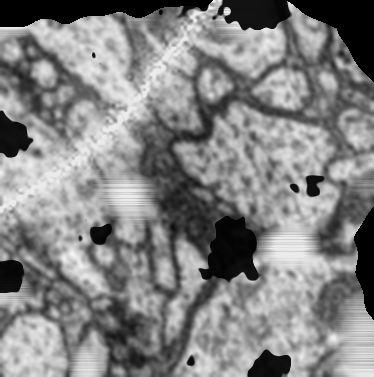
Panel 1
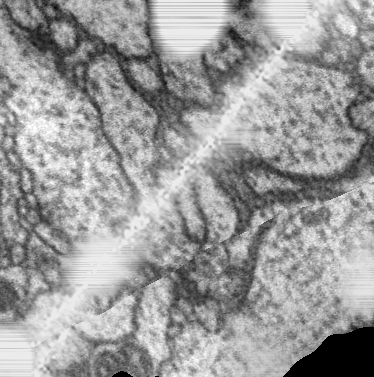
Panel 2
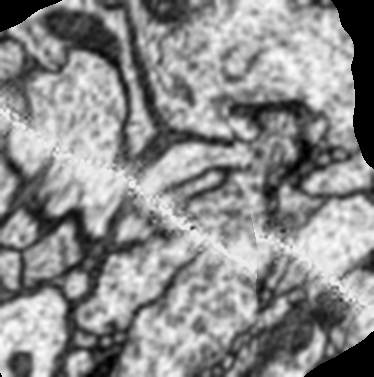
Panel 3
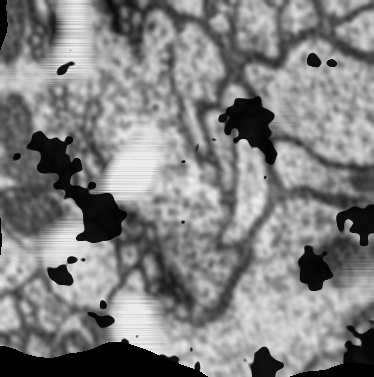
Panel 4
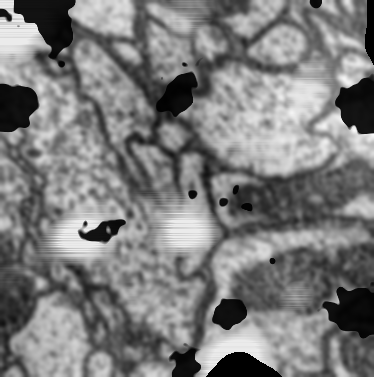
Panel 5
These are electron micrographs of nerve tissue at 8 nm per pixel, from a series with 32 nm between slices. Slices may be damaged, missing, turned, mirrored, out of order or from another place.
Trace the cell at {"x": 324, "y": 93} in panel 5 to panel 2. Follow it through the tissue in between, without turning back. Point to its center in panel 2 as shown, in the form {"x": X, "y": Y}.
{"x": 294, "y": 116}

